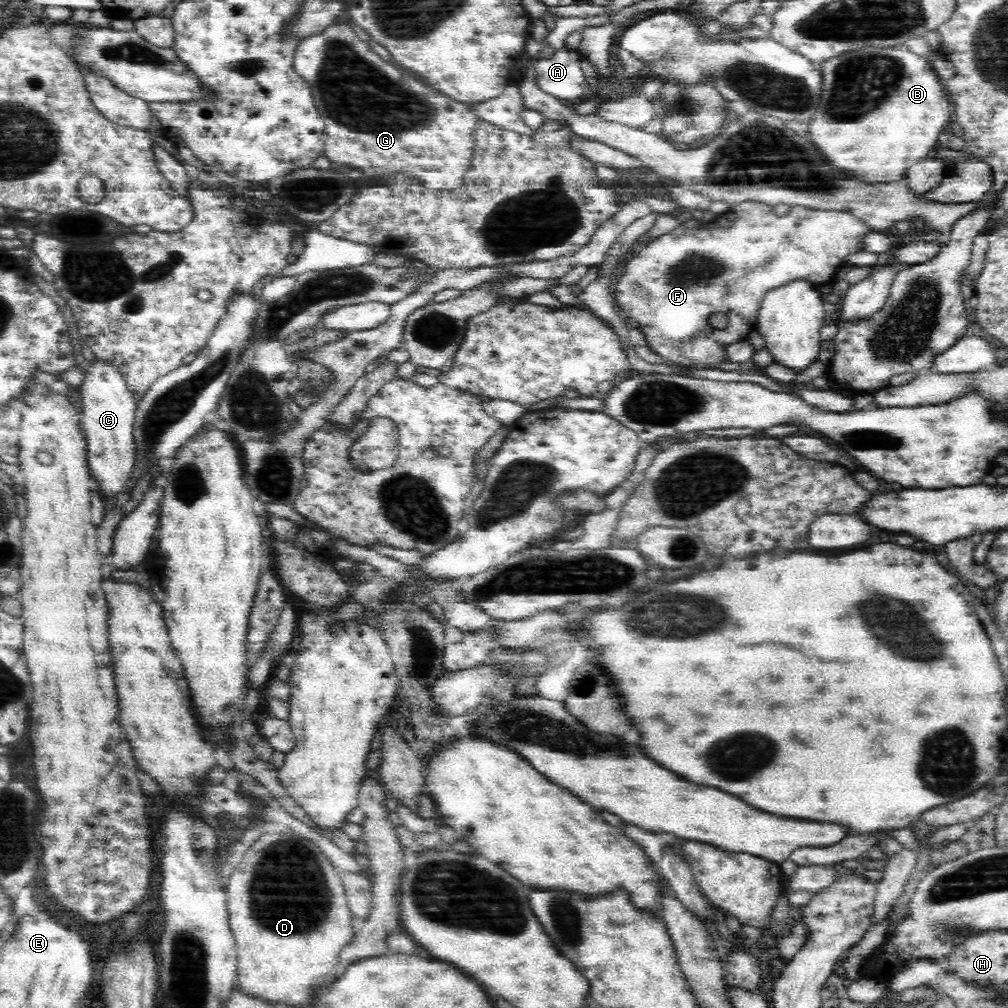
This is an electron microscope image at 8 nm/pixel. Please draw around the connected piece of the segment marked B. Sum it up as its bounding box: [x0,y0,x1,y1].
[808,45,953,183]

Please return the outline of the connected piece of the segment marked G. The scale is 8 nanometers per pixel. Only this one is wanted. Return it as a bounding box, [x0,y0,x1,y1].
[293,22,482,191]

